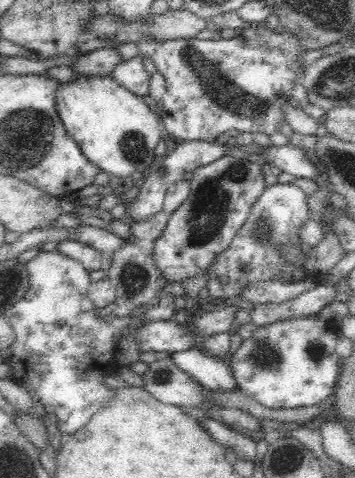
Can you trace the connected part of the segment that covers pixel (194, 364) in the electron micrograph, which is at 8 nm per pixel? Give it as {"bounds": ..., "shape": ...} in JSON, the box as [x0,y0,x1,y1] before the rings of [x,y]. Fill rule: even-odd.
{"bounds":[168,347,237,392],"shape":[[[196,347],[170,353],[168,357],[207,390],[217,392],[237,389],[231,368],[223,359],[208,355]]]}

